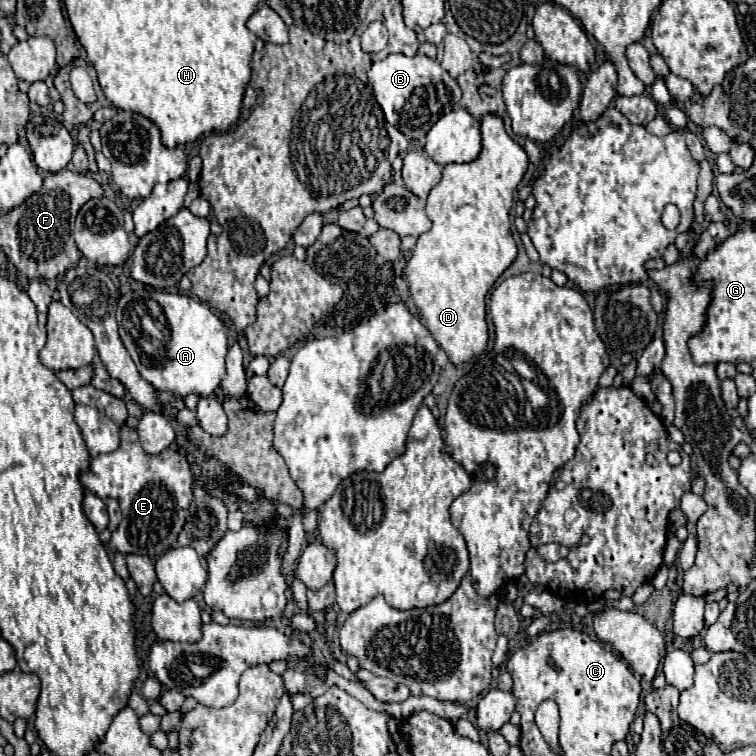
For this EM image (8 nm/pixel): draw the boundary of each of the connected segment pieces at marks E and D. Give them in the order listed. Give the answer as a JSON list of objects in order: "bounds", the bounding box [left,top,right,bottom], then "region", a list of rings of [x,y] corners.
[{"bounds":[80,424,192,562],"region":[[[126,424],[120,426],[118,450],[92,458],[88,472],[80,474],[80,482],[86,490],[100,498],[116,498],[120,502],[122,522],[112,532],[110,548],[120,554],[146,554],[152,562],[174,546],[186,522],[192,502],[192,480],[188,460],[176,448],[166,448],[156,456],[146,454],[136,430]]]},{"bounds":[406,114,528,366],"region":[[[484,114],[484,116],[480,118],[480,122],[482,122],[482,150],[480,150],[480,156],[478,156],[476,160],[472,160],[472,162],[466,162],[466,164],[446,164],[446,166],[442,168],[442,180],[432,188],[432,192],[430,192],[430,196],[428,196],[428,204],[426,204],[426,214],[428,214],[428,218],[432,220],[432,228],[430,228],[428,232],[424,232],[424,234],[418,236],[418,244],[416,244],[414,250],[412,250],[412,258],[410,258],[410,262],[406,264],[406,276],[408,276],[410,294],[412,294],[412,298],[414,298],[414,304],[416,304],[418,312],[420,312],[422,320],[426,322],[428,330],[430,330],[432,336],[436,338],[438,346],[442,346],[442,348],[446,350],[450,362],[456,364],[456,366],[460,366],[462,362],[470,360],[474,354],[480,354],[480,352],[486,348],[486,344],[488,344],[486,294],[488,294],[488,290],[492,288],[492,284],[498,280],[498,276],[500,276],[500,274],[514,262],[514,258],[516,258],[516,242],[514,242],[514,238],[512,238],[512,234],[510,234],[510,214],[508,214],[508,210],[510,210],[512,204],[514,204],[516,188],[518,188],[518,184],[520,184],[520,180],[522,180],[526,168],[528,168],[528,156],[526,156],[526,152],[506,134],[504,122],[502,122],[502,118],[500,118],[498,114]]]}]

